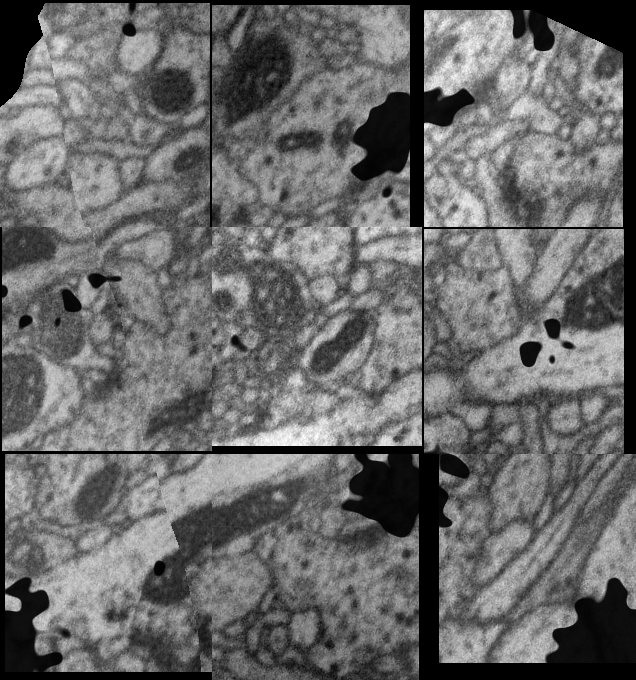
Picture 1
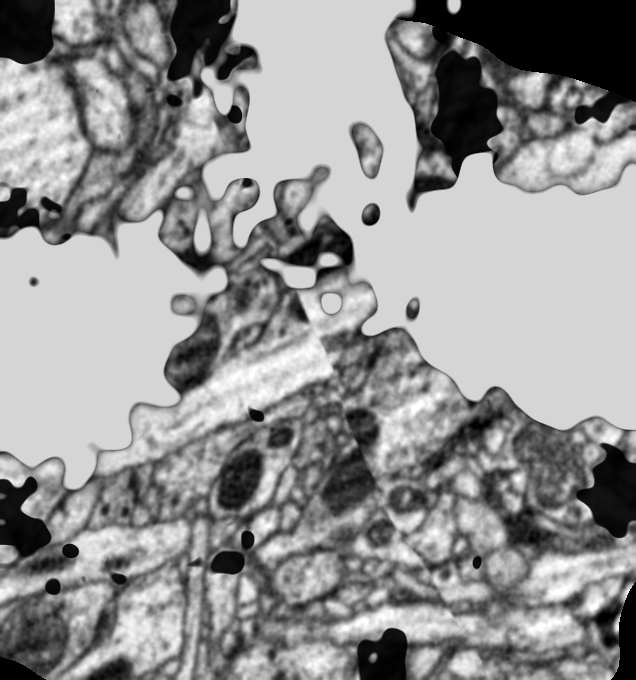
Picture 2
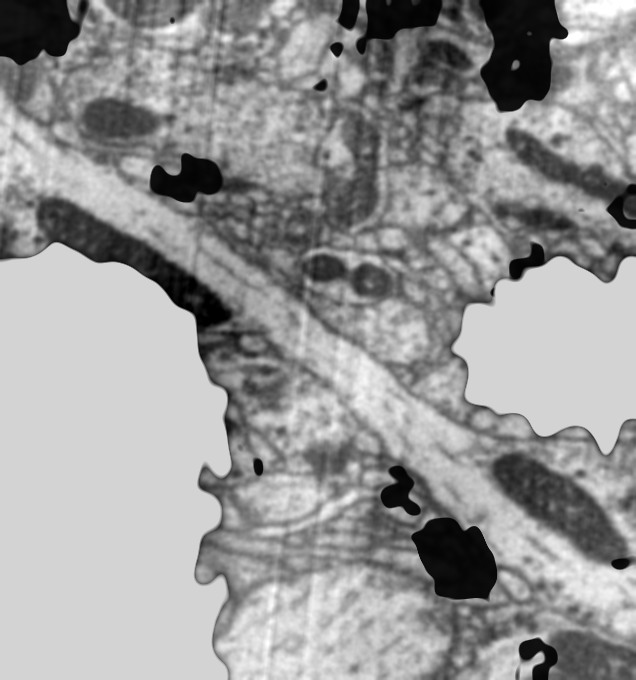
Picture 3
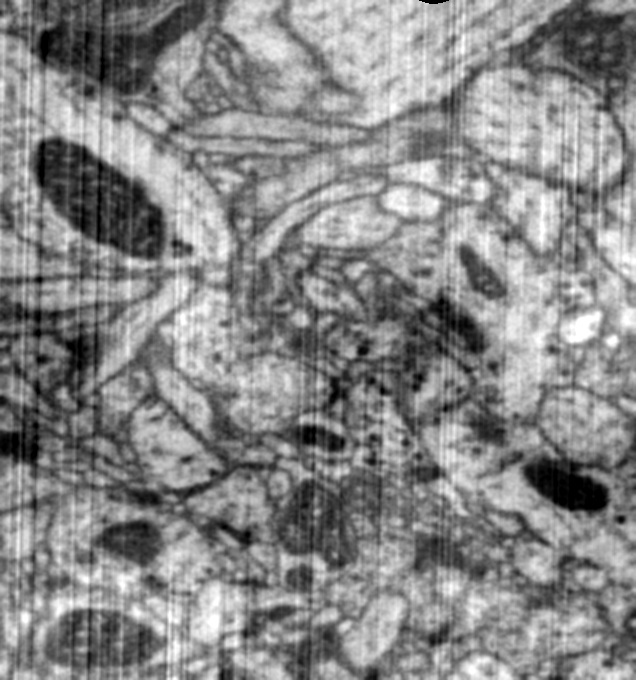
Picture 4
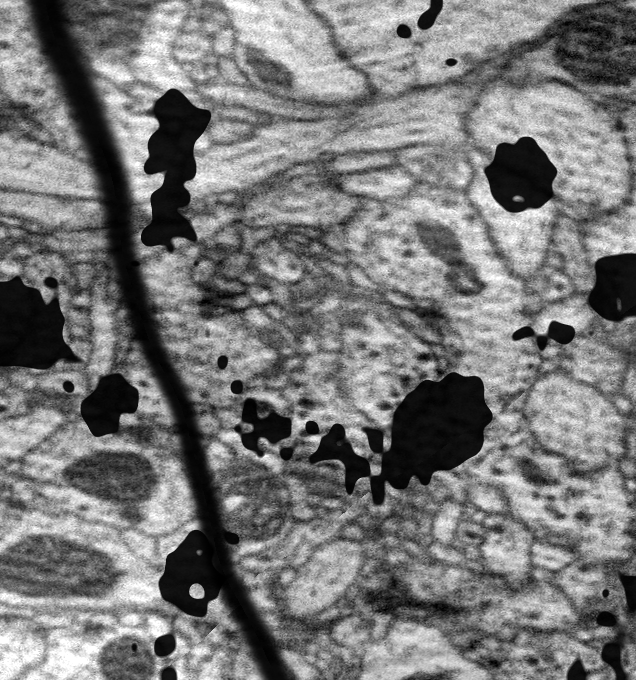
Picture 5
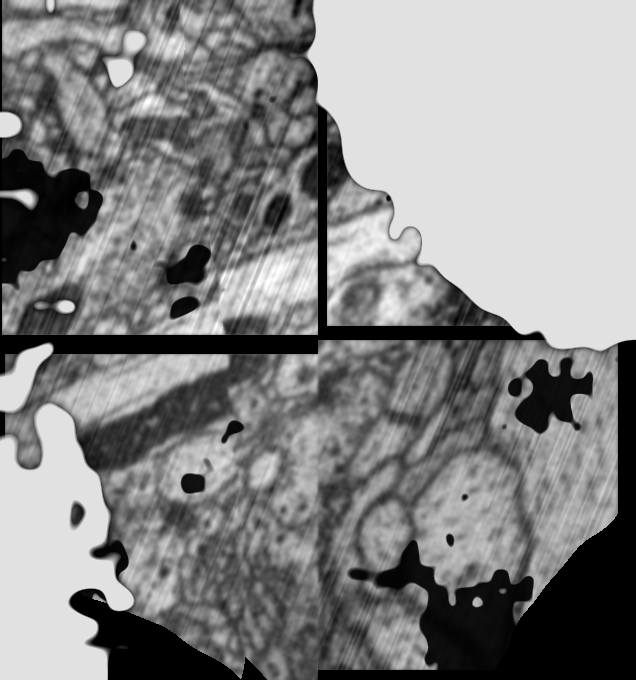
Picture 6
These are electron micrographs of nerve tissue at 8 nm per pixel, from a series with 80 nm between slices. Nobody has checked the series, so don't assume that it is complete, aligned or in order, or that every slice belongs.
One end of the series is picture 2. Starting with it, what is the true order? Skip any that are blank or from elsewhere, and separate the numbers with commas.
2, 6, 3, 1, 4, 5

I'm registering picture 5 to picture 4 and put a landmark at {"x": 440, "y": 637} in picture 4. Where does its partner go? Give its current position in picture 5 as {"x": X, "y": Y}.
{"x": 376, "y": 607}

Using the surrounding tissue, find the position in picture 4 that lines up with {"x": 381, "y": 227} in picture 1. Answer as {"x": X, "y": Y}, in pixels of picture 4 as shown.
{"x": 193, "y": 462}

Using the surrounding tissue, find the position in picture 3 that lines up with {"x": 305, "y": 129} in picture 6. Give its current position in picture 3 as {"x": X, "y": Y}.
{"x": 403, "y": 245}

